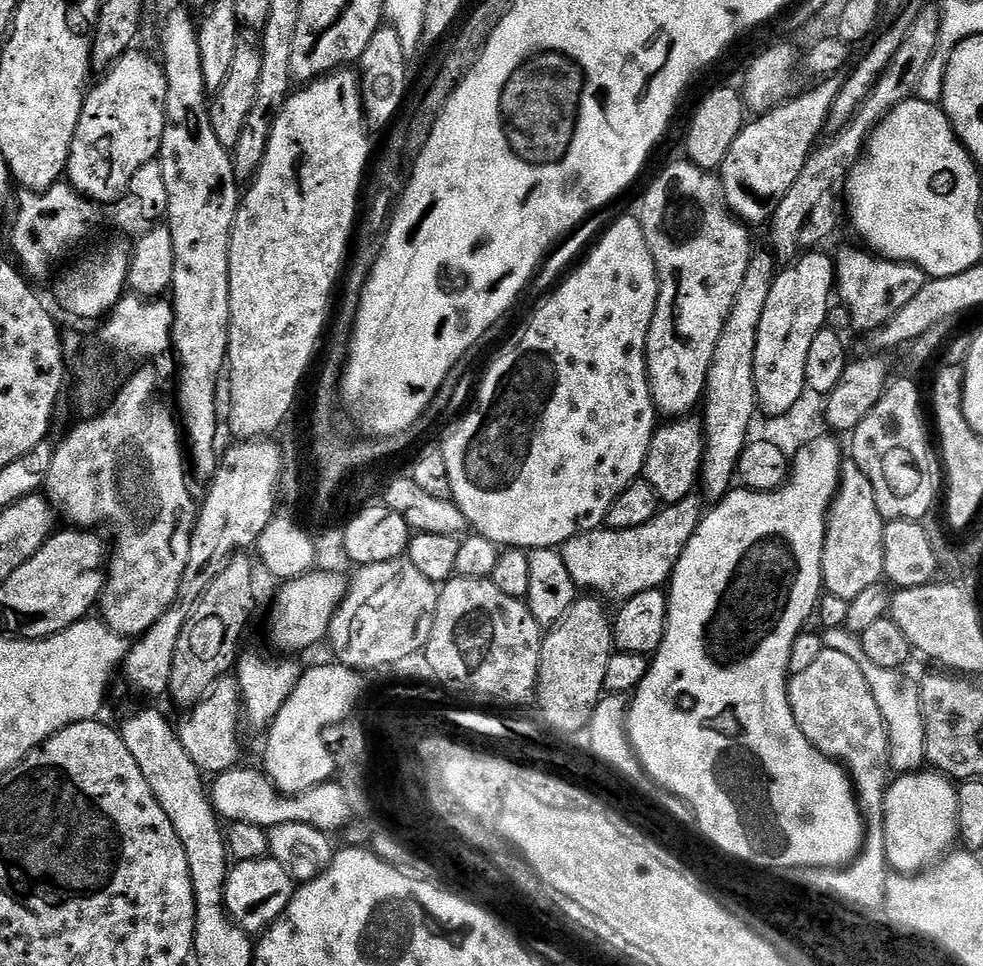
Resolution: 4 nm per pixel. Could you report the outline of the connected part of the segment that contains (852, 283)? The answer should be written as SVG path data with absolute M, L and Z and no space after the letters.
M863 247L860 248L840 248L837 252L834 252L834 284L838 289L838 296L840 292L840 300L839 303L842 307L847 310L850 314L850 318L852 319L852 327L858 333L864 332L863 334L871 334L876 331L876 329L882 327L883 324L889 324L890 321L893 320L899 314L899 312L906 307L910 302L914 302L914 298L924 289L924 285L926 283L926 277L921 268L916 267L915 264L902 264L899 260L887 260L885 256L881 256L872 250L865 250Z

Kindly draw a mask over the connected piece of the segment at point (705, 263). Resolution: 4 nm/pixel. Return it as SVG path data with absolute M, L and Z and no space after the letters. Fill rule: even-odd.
M691 162L683 163L670 165L645 190L644 201L638 211L642 234L646 238L646 246L650 246L660 279L660 293L648 335L648 381L652 401L668 418L687 417L691 413L688 411L703 401L704 390L708 386L708 371L722 326L736 305L736 295L744 285L749 264L754 260L749 225L728 208L719 175Z

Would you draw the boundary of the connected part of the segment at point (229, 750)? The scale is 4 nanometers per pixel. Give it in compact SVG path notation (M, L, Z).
M225 674L212 685L207 696L191 709L181 724L178 735L186 754L199 766L201 773L219 774L237 767L240 760L240 720L242 724L242 701L240 685L232 674Z

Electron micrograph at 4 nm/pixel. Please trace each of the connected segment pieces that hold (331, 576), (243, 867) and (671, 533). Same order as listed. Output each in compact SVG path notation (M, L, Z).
M312 570L307 575L296 579L289 579L279 585L275 593L276 601L272 604L272 640L280 648L285 648L285 653L296 654L303 648L312 648L319 640L323 641L328 634L328 627L332 625L332 616L344 601L346 580L343 580L336 572L318 572Z
M273 858L237 860L228 870L224 904L240 928L249 934L260 934L284 913L296 889L291 873Z
M696 494L682 498L682 502L665 507L663 509L665 512L657 511L651 519L632 529L614 530L601 526L595 532L577 532L574 538L570 538L562 546L566 566L570 566L570 578L574 578L577 589L589 588L592 591L589 593L599 594L601 597L613 596L616 602L623 602L642 590L667 585L672 571L676 569L676 563L682 550L690 542L690 538L700 525L702 511L700 512L699 499L701 500L701 497Z

